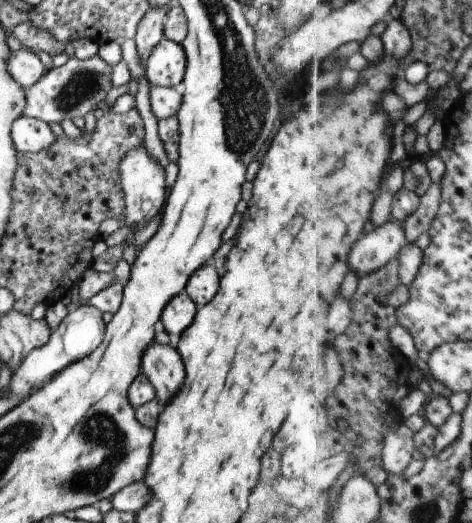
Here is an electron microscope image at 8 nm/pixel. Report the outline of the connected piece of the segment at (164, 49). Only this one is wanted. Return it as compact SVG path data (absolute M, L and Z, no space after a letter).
M163 36L145 64L147 80L156 87L174 87L183 81L186 64L186 52L182 44Z

